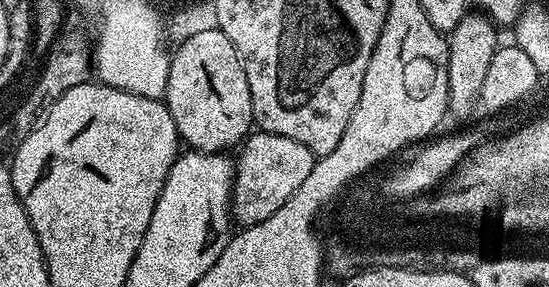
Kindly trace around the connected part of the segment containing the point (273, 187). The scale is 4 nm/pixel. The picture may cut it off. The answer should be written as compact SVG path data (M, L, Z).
M260 130L254 131L241 149L241 157L235 160L231 216L236 223L238 220L238 225L248 226L271 218L271 214L303 186L303 178L311 174L315 157L311 149L303 146L303 142L295 142L295 138L283 138Z

